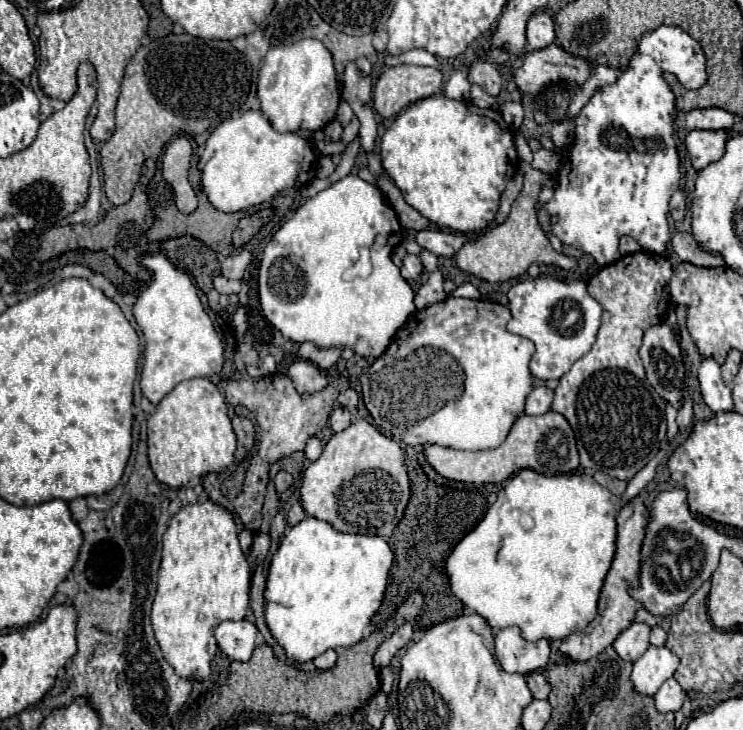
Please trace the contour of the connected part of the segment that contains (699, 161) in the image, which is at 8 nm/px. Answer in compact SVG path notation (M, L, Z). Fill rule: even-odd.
M689 131L685 137L685 147L689 151L693 169L699 171L711 161L719 161L725 151L725 141L725 131Z

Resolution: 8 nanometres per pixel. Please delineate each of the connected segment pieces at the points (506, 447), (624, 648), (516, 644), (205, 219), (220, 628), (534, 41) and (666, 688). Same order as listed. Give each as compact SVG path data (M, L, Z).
M547 411L539 417L521 413L513 423L507 439L495 449L455 451L439 445L425 445L425 457L441 477L463 483L499 483L521 469L535 469L537 473L545 475L561 475L579 467L575 435L567 419L555 411Z
M633 623L629 625L613 643L617 655L623 661L635 661L649 649L649 625Z
M507 627L495 633L495 657L507 673L529 675L547 665L549 643L545 639L529 643L517 627Z
M161 157L157 161L157 170L155 177L151 179L151 183L147 185L147 197L149 197L149 207L153 209L155 213L155 223L153 227L147 231L147 239L149 241L165 241L165 239L171 239L171 237L181 237L181 235L189 235L189 237L195 237L199 241L203 241L207 247L211 247L217 255L231 255L235 251L233 243L231 243L231 233L233 229L237 227L239 219L249 215L249 211L239 211L239 213L223 213L219 209L215 209L205 195L201 195L201 203L199 207L189 213L189 215L179 215L177 207L175 207L175 201L173 201L173 189L169 187L169 183L165 181L161 173Z
M247 619L223 621L215 629L215 639L219 653L231 661L249 661L255 649L257 627Z
M535 13L527 23L527 43L533 49L543 49L555 41L553 19L547 13Z
M667 679L659 691L655 693L655 709L659 713L669 713L669 711L679 711L685 699L685 691L679 687L679 683L675 679Z

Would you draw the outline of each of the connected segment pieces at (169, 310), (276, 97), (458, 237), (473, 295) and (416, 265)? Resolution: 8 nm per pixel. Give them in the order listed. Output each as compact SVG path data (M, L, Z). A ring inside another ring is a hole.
M159 253L143 255L141 263L151 271L153 281L133 305L133 317L145 339L139 385L143 397L157 405L177 383L221 373L223 345L197 297L191 277L185 271L175 269L171 261Z
M303 39L287 47L269 49L259 69L257 97L263 115L279 133L323 129L335 117L339 103L339 85L331 53L317 39Z
M419 231L417 243L437 257L453 257L467 239L477 239L479 235L463 235L451 231Z
M464 282L464 284L461 284L457 288L457 291L453 291L453 295L455 295L455 297L465 297L465 299L481 299L479 289L471 282Z
M405 255L403 257L403 265L401 265L401 275L405 281L413 281L419 277L419 273L423 271L423 265L419 261L417 255Z

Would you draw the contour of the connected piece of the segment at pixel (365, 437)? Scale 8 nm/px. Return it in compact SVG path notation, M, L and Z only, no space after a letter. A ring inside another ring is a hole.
M355 421L345 431L335 433L325 443L321 457L307 465L299 493L305 513L331 523L335 531L389 539L409 501L403 451L367 421Z

